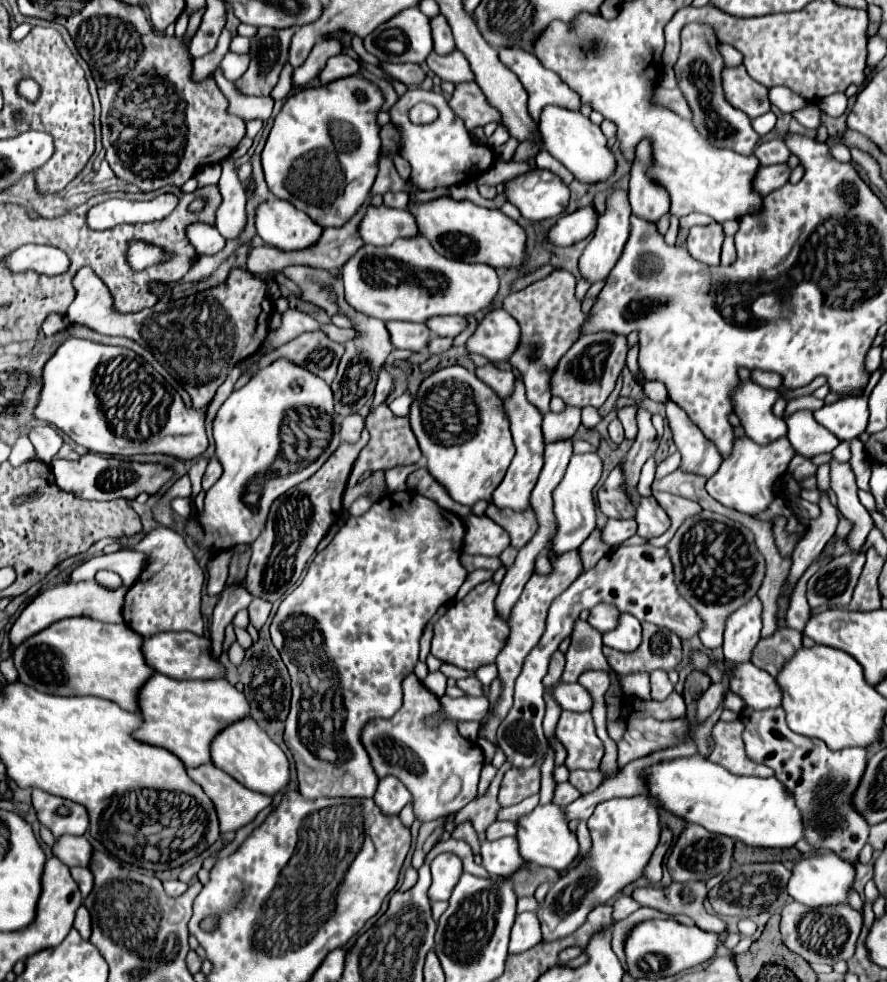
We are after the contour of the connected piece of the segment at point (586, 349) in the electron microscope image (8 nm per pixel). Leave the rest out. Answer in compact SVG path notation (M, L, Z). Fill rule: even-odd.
M595 332L581 336L553 372L551 378L553 396L561 396L563 402L571 402L571 406L599 408L613 392L615 382L621 370L625 368L625 354L627 354L625 336L613 332Z

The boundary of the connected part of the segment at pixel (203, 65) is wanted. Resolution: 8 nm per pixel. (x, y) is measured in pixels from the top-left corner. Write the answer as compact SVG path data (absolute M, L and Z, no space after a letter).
M223 30L215 50L207 56L201 56L201 58L195 58L193 60L193 70L191 70L191 80L193 82L203 82L207 80L209 76L213 78L215 76L215 70L219 66L219 62L223 60L223 56L229 52L229 42L231 42L231 36L227 30Z

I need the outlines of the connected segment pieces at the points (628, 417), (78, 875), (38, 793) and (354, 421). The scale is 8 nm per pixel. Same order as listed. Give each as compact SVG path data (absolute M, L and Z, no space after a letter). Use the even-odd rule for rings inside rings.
M627 406L627 408L621 408L619 410L619 420L625 428L625 438L635 438L635 406Z
M73 866L73 868L71 868L71 876L73 876L73 880L79 884L81 894L83 894L83 896L87 896L87 894L91 892L91 886L93 886L93 878L91 878L89 868Z
M33 790L33 808L43 826L47 826L53 836L73 834L81 836L89 828L87 810L71 800L51 796L43 790Z
M349 414L341 422L341 438L345 442L357 442L363 428L365 428L365 420L359 414Z

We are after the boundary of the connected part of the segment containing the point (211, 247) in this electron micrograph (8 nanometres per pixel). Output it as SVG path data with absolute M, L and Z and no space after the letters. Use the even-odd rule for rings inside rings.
M193 222L187 226L185 234L187 234L187 240L195 246L199 254L215 254L225 246L223 236L211 224Z

